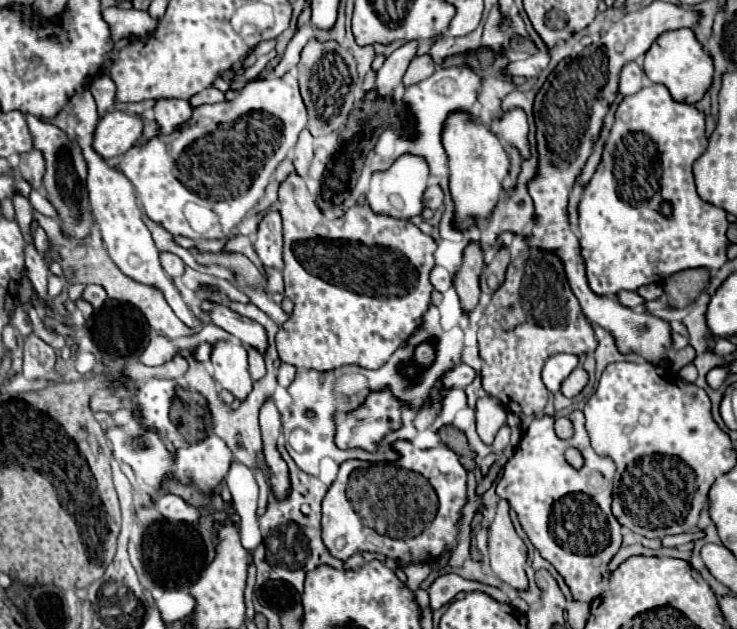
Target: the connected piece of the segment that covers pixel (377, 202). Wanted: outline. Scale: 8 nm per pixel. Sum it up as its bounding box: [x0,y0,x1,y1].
[368,154,428,218]

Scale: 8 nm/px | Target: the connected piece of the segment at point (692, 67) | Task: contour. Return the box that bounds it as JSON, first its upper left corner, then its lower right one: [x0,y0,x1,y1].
[644,28,714,104]

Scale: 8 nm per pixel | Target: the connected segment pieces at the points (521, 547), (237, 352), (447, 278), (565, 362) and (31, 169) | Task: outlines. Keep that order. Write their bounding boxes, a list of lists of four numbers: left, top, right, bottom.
[[488,500,528,590],[210,340,252,402],[430,266,452,292],[542,354,578,392],[18,150,44,188]]

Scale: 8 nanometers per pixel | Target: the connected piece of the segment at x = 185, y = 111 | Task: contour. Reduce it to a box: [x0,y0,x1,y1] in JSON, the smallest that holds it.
[154,98,192,132]

